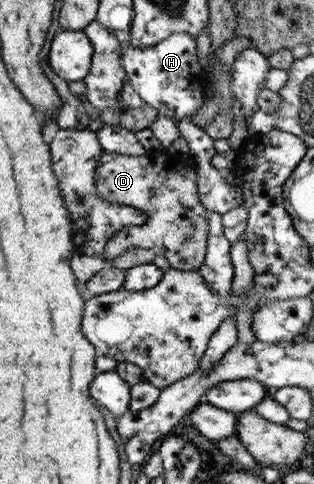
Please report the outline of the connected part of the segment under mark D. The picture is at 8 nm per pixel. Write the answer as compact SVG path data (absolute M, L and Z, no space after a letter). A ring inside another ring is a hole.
M164 149L164 153L141 156L104 152L93 169L96 195L104 201L133 207L144 213L144 223L124 226L105 242L102 261L109 263L128 249L148 249L162 255L169 267L182 271L198 271L204 261L207 245L206 210L196 192L195 162L192 157L181 157Z

